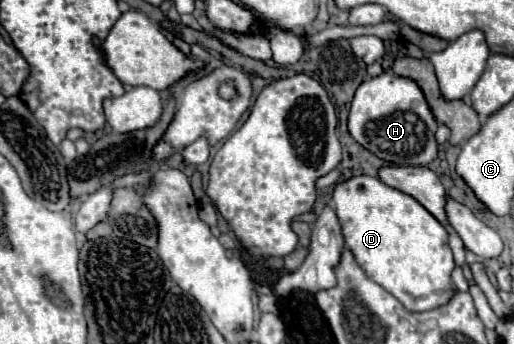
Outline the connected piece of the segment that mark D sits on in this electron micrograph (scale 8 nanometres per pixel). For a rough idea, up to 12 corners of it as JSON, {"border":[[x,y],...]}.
{"border":[[379,178],[337,184],[357,264],[407,310],[453,298],[449,234]]}

